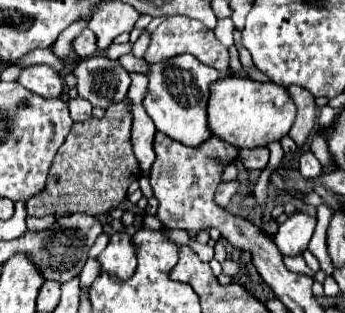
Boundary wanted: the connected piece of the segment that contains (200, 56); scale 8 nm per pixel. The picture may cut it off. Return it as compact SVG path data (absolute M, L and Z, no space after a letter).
M175 16L175 18L167 18L165 22L161 22L157 26L157 30L151 34L151 44L145 52L145 60L149 64L179 56L179 54L191 54L195 56L199 62L205 62L205 66L211 66L219 72L227 72L229 68L229 52L227 48L215 38L215 34L211 30L207 30L201 22L193 20L193 18L183 18L183 16Z

